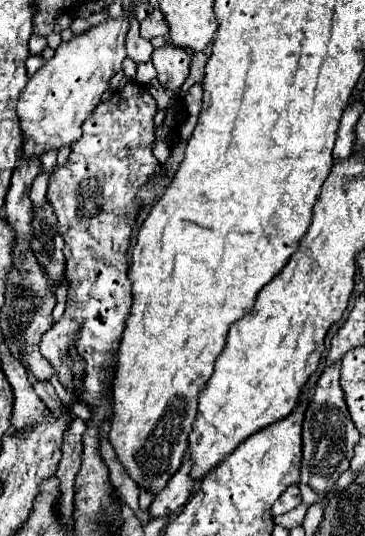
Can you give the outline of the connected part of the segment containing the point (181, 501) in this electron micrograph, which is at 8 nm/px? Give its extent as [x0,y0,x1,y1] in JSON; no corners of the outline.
[150,458,194,518]

